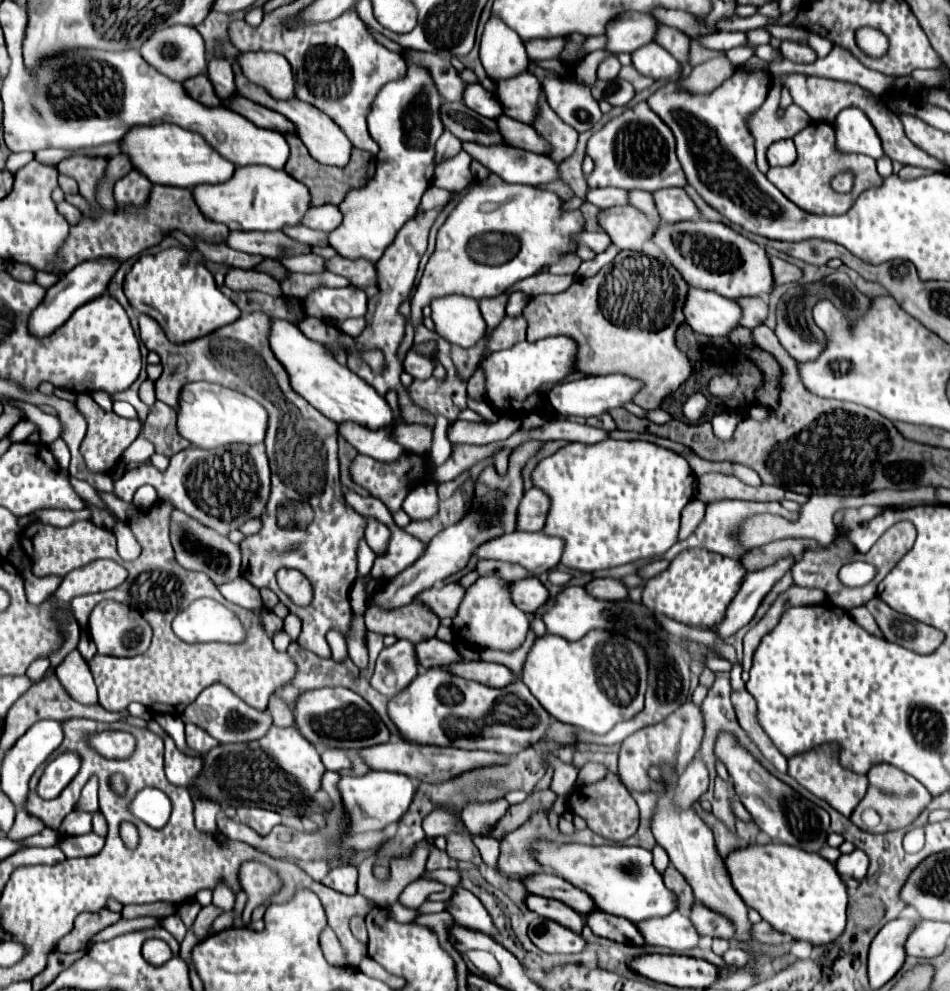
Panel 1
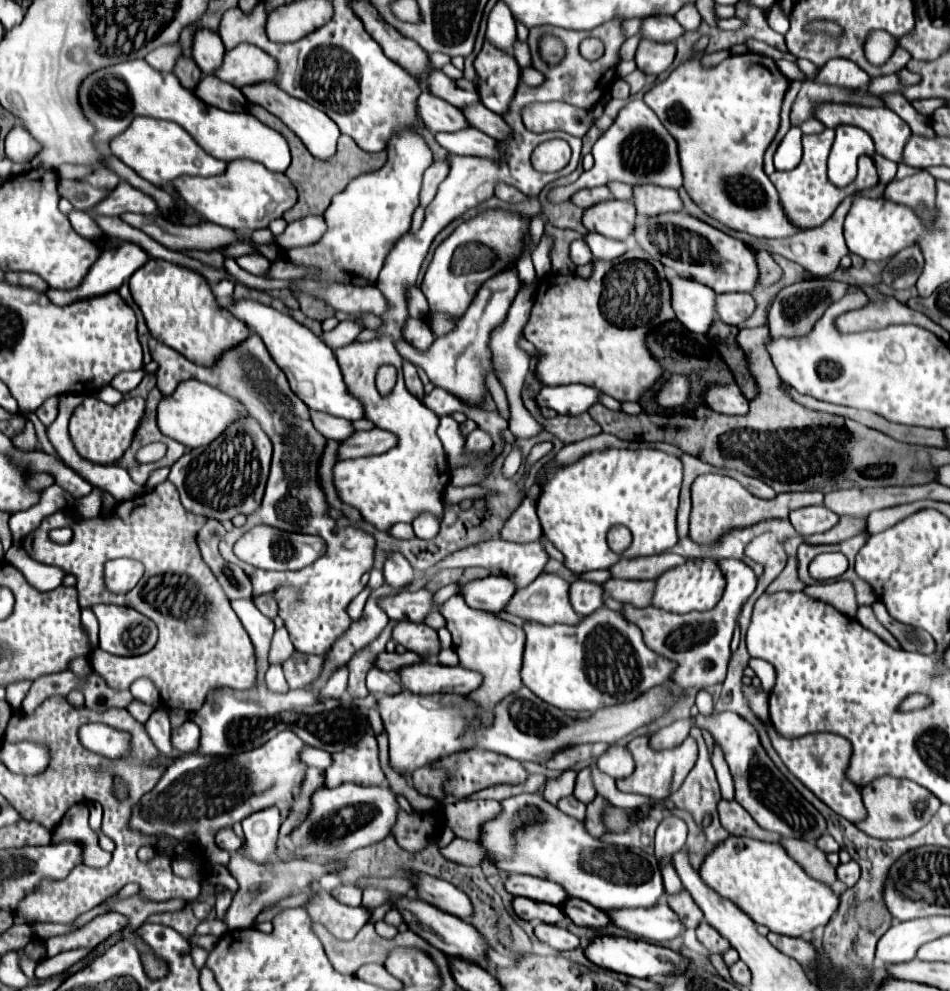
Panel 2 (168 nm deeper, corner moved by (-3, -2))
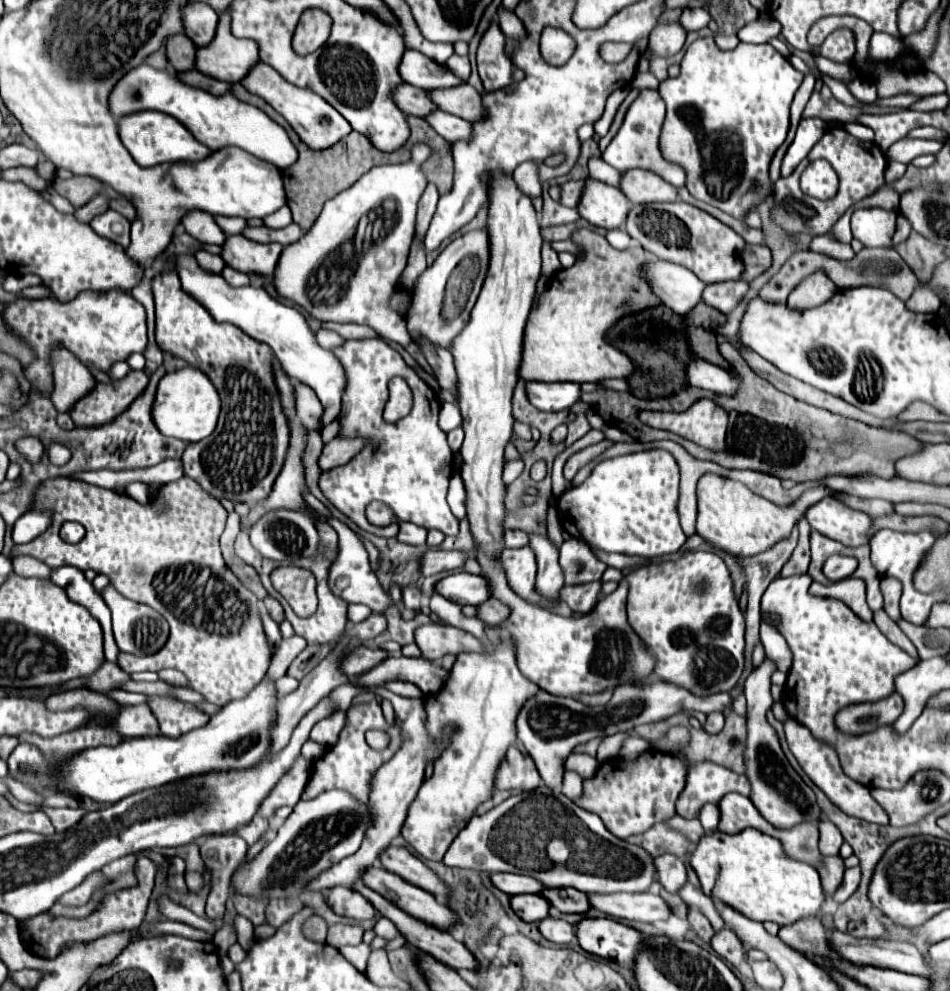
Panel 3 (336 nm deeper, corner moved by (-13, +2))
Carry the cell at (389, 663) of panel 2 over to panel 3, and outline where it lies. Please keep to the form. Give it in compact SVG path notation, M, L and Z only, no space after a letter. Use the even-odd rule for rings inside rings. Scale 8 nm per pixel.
M353 646L353 654L349 654L349 658L345 658L345 666L341 670L345 670L345 674L351 676L359 676L367 670L371 670L373 666L377 666L379 662L383 662L389 654L381 648L367 648L367 646Z

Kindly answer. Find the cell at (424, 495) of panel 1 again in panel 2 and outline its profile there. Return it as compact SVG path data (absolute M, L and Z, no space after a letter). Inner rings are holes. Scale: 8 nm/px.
M423 512L413 520L415 536L423 538L423 540L433 538L439 532L439 526L441 526L441 518L435 518L435 514L431 514L431 512Z

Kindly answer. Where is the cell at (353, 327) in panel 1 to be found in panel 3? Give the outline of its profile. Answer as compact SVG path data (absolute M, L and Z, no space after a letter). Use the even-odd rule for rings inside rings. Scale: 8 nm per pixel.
M319 330L319 332L315 334L315 338L317 338L317 344L321 344L321 348L327 348L327 350L331 350L333 346L339 346L339 344L345 342L341 336L337 336L337 334L331 332L331 330Z

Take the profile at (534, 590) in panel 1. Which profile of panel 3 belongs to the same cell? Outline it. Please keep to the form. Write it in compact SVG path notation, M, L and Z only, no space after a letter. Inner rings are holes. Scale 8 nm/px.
M457 572L457 574L441 578L435 584L435 592L445 596L451 602L461 604L461 606L463 604L479 606L479 604L483 604L485 600L491 598L491 592L489 592L485 578L473 576L473 574L467 574L467 572Z

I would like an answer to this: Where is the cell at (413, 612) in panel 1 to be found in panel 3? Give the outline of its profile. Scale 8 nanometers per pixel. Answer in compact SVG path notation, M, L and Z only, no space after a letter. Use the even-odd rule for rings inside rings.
M433 622L417 628L415 642L423 652L423 658L429 662L439 662L447 654L457 656L461 652L481 650L481 642L477 642L477 638L473 638L469 632Z

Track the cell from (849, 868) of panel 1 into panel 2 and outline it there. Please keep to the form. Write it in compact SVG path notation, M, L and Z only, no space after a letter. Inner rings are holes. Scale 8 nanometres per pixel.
M853 860L847 862L847 864L839 864L837 866L837 878L841 882L845 882L847 886L853 886L861 876L861 870L859 870L859 864L855 864Z

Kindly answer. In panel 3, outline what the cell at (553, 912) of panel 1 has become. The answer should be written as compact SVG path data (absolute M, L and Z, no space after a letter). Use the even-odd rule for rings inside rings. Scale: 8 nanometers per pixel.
M519 894L509 898L513 912L523 920L523 922L539 922L545 916L549 916L549 902L539 896L539 894Z

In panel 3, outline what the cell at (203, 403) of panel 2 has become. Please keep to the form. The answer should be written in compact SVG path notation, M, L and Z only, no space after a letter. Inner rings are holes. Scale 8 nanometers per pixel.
M185 366L181 370L167 372L159 380L151 414L153 414L153 422L155 422L157 430L163 436L179 438L183 442L199 442L215 430L219 410L221 410L219 394L217 394L215 386L211 384L211 380L201 370L197 370L193 366Z

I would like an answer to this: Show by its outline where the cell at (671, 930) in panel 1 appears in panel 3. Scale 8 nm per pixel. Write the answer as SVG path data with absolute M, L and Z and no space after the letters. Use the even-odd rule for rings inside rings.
M589 894L589 904L613 918L657 922L671 916L671 908L661 896L645 894Z

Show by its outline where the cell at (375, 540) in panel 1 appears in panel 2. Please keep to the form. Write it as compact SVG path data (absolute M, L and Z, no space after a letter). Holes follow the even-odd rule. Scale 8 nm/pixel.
M387 552L385 564L383 564L383 574L385 574L385 582L393 588L403 588L409 582L413 582L413 578L417 576L415 570L411 568L411 564L407 562L407 558L403 558L403 554L395 554L395 552Z

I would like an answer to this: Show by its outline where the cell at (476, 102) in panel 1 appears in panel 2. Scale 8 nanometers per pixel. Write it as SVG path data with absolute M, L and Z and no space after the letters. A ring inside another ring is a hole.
M433 70L427 76L425 82L427 82L431 94L443 98L445 102L449 102L449 104L453 104L457 108L465 108L465 106L471 106L471 104L481 102L479 100L479 94L477 94L477 86L473 82L469 82L467 78L451 80L443 72Z

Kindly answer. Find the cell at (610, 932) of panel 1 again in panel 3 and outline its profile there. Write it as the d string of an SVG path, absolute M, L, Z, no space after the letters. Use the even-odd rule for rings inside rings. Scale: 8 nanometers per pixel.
M545 888L543 898L557 910L561 912L575 912L583 914L589 910L589 900L587 894L573 890L573 888Z

